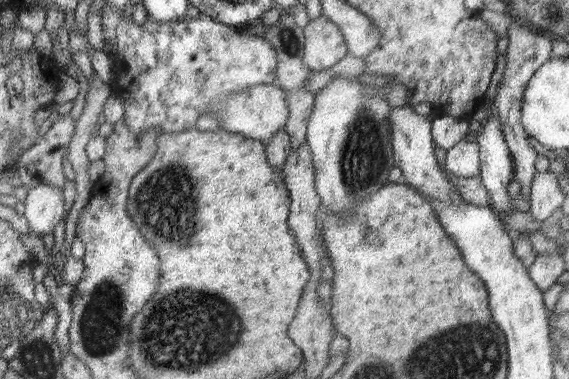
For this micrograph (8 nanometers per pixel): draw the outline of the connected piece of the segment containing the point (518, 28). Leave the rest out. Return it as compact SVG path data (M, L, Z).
M514 21L508 27L507 41L508 48L505 55L506 66L504 67L502 81L497 88L497 95L493 101L493 107L497 111L497 120L501 123L500 131L504 134L506 145L508 145L509 152L513 157L514 180L519 181L520 185L522 185L520 194L529 197L531 183L537 172L535 169L537 152L529 144L529 140L526 137L526 130L522 127L519 105L521 104L523 89L526 87L527 81L541 65L552 59L553 41L550 37L544 36L527 25L518 25Z

